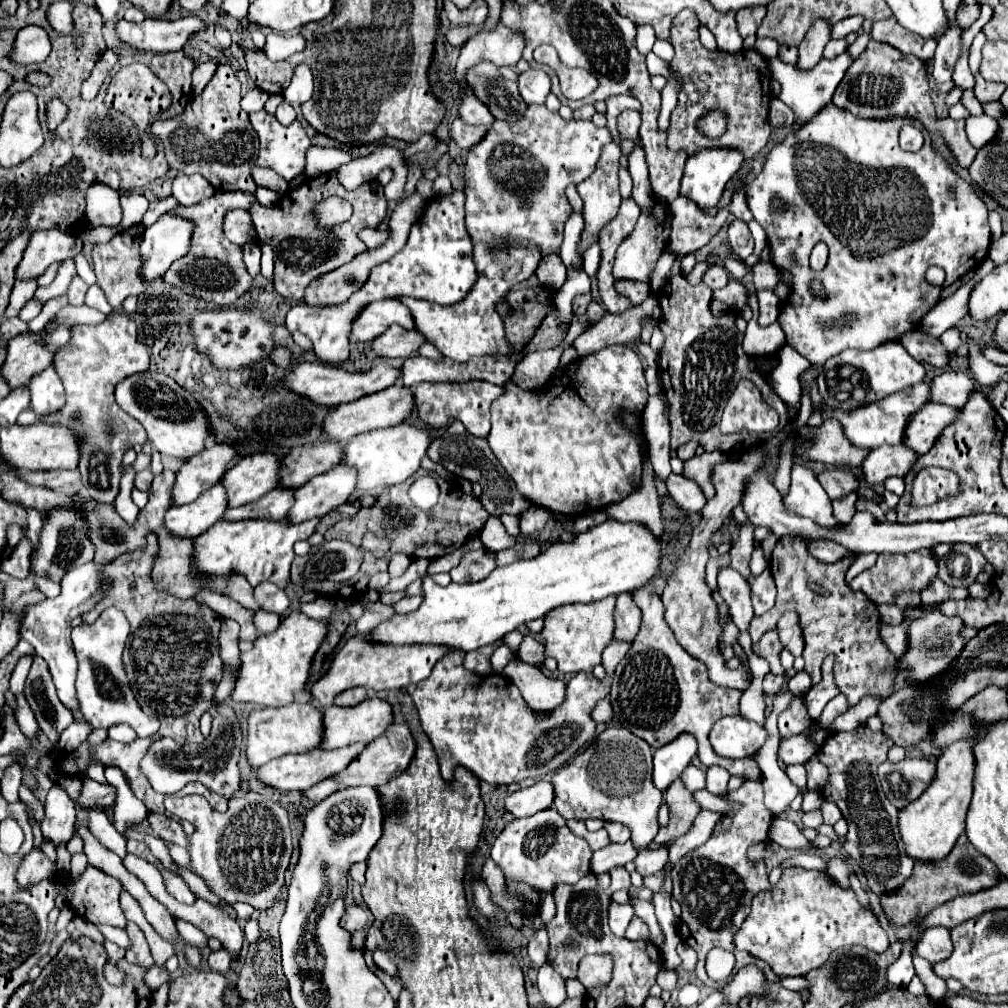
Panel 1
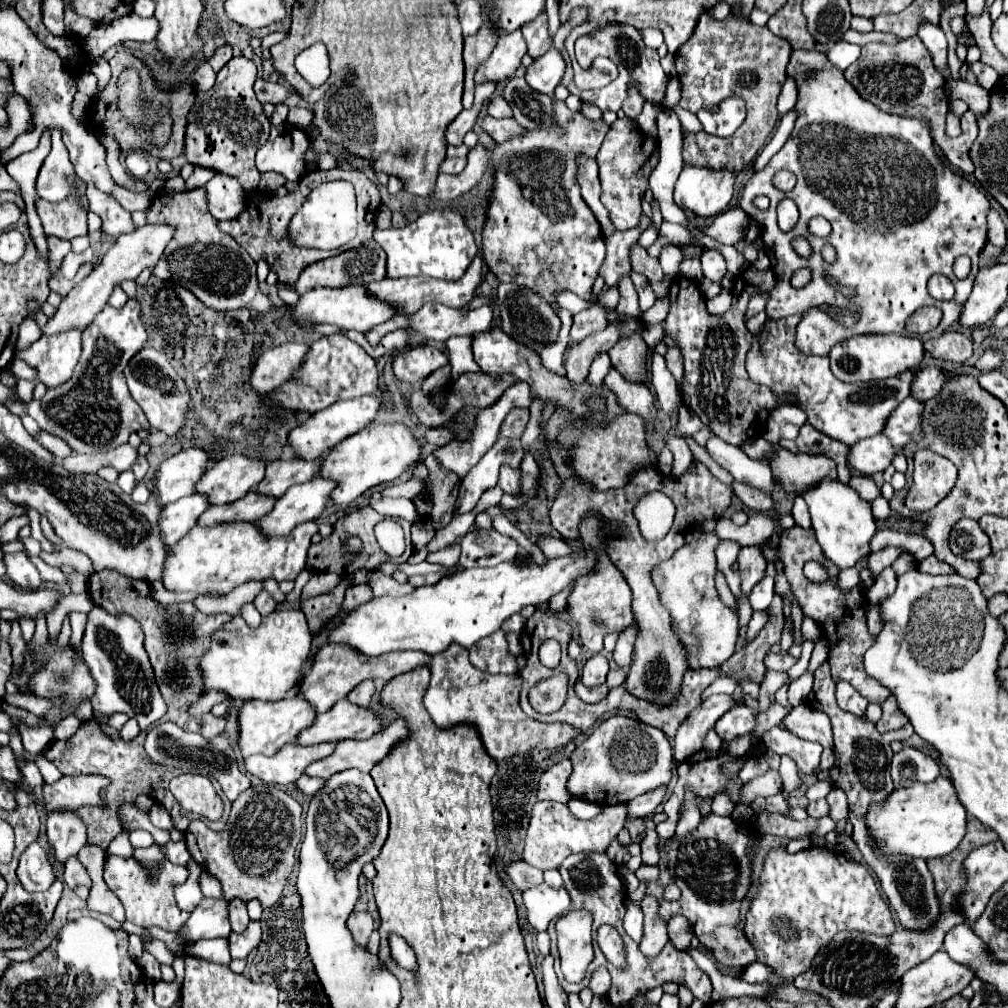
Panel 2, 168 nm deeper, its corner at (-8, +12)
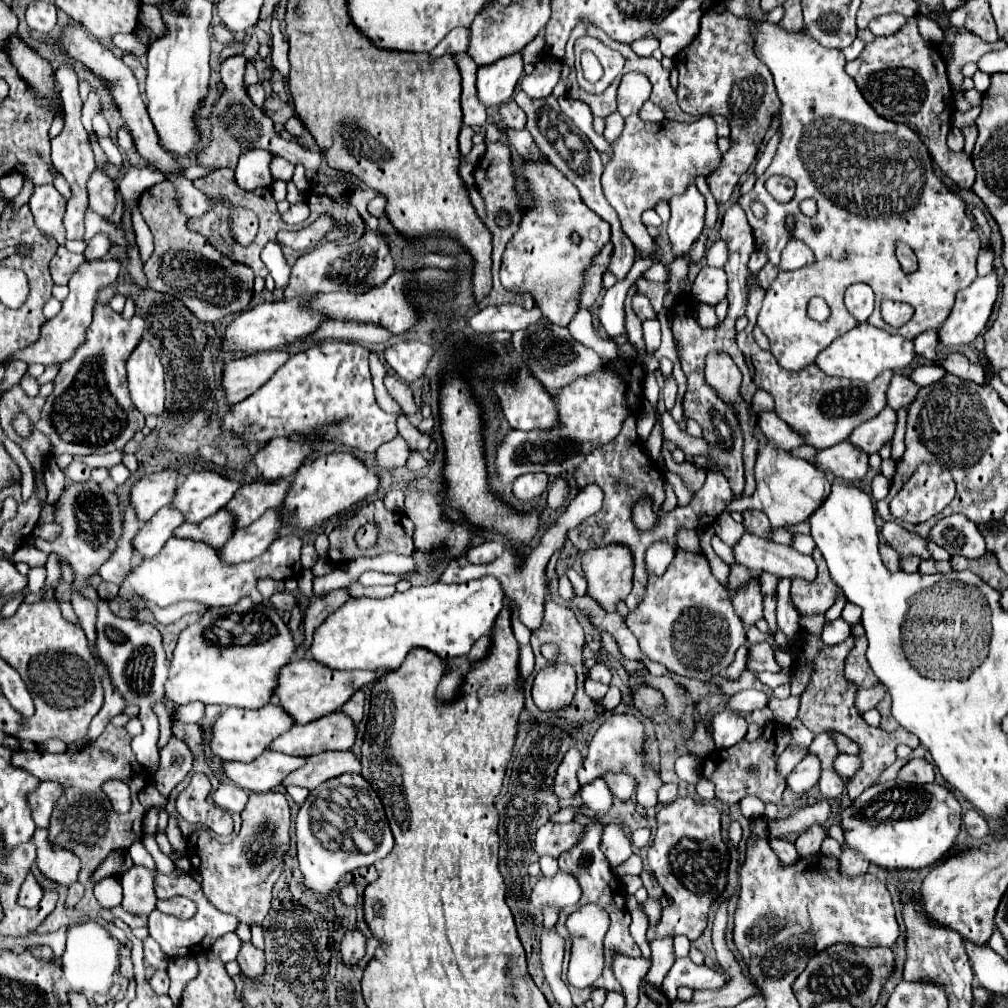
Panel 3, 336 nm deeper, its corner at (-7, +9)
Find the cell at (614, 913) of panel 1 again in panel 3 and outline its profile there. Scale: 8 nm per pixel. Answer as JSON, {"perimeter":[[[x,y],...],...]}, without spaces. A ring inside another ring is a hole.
{"perimeter":[[[664,936],[662,940],[654,940],[650,944],[652,948],[652,966],[648,972],[648,980],[650,984],[660,986],[666,972],[672,968],[674,964],[674,936]]]}

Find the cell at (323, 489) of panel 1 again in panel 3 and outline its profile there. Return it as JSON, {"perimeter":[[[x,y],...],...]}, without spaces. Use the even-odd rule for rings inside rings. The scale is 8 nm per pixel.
{"perimeter":[[[268,510],[254,524],[234,530],[230,540],[220,548],[220,560],[232,566],[264,554],[264,550],[268,550],[268,546],[278,538],[280,528],[282,528],[280,514],[276,510]]]}

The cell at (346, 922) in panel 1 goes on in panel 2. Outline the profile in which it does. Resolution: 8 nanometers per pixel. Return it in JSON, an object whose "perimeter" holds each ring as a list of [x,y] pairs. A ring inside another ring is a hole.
{"perimeter":[[[353,911],[347,919],[347,927],[353,933],[355,941],[365,947],[369,935],[373,931],[373,917],[369,911]]]}

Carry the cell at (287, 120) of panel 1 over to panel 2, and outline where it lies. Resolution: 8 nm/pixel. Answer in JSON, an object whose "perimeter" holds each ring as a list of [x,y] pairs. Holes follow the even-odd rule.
{"perimeter":[[[295,107],[295,109],[289,109],[289,117],[287,117],[287,121],[289,121],[291,125],[295,125],[295,127],[307,131],[309,125],[311,125],[311,121],[313,121],[313,113],[311,113],[309,109]]]}

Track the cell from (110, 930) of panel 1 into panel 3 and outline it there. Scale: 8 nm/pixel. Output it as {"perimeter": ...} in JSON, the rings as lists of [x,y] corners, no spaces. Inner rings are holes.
{"perimeter":[[[182,956],[182,958],[170,960],[168,976],[172,980],[172,986],[170,986],[168,994],[170,994],[170,998],[176,1006],[180,1002],[180,996],[182,996],[182,990],[184,990],[186,982],[190,982],[196,974],[198,974],[198,962],[196,962],[194,956]]]}

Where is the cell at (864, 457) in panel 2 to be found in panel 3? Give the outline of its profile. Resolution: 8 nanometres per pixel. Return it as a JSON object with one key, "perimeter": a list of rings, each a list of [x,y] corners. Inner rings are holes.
{"perimeter":[[[840,442],[836,446],[818,450],[812,464],[816,464],[816,468],[820,468],[820,472],[824,474],[832,472],[836,478],[852,482],[862,480],[868,472],[868,454],[848,442]]]}

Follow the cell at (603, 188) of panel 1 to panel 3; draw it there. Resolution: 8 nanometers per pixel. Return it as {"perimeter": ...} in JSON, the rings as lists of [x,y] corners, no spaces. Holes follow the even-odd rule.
{"perimeter":[[[628,116],[622,136],[612,144],[614,158],[608,162],[602,174],[602,190],[606,200],[620,216],[624,234],[632,244],[646,254],[660,254],[658,246],[646,246],[646,228],[640,216],[648,208],[656,208],[658,202],[670,202],[676,194],[684,194],[698,176],[708,178],[722,160],[722,152],[716,144],[716,124],[710,116],[702,116],[692,124],[676,120],[646,122],[640,116]]]}

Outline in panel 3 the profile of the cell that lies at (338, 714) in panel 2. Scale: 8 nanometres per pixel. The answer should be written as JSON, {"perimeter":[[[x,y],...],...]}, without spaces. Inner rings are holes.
{"perimeter":[[[338,710],[302,726],[294,724],[288,732],[278,736],[268,750],[306,758],[326,750],[350,750],[354,744],[352,740],[356,740],[356,726],[344,712]]]}

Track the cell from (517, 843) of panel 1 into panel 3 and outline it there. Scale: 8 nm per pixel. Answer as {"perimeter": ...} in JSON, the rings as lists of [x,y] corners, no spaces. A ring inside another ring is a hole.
{"perimeter":[[[546,822],[536,832],[536,852],[538,854],[552,854],[558,858],[562,852],[570,850],[582,836],[580,824],[552,824]]]}

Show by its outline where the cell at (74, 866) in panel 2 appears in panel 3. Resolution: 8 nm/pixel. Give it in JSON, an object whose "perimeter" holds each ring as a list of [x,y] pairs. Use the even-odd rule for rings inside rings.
{"perimeter":[[[106,876],[104,880],[97,883],[93,889],[95,898],[99,904],[110,910],[122,902],[122,890],[120,890],[120,880],[114,876]]]}

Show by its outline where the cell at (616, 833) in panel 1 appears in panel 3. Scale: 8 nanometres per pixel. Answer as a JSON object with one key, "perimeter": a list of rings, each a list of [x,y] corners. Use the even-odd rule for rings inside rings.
{"perimeter":[[[664,784],[664,786],[660,786],[658,802],[666,804],[666,802],[672,802],[676,798],[678,798],[678,784]]]}

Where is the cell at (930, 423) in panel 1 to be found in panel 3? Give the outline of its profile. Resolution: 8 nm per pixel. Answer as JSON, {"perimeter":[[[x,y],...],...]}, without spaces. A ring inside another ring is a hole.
{"perimeter":[[[888,406],[876,416],[864,422],[864,426],[858,426],[852,432],[852,438],[848,438],[848,444],[864,450],[866,454],[878,452],[884,442],[892,440],[896,428],[896,410],[890,410]]]}

